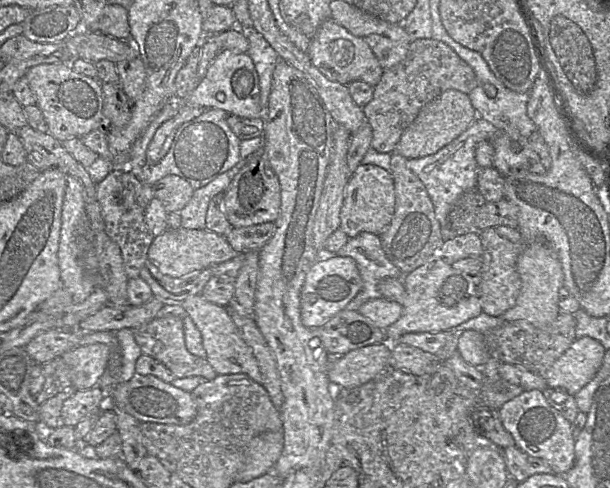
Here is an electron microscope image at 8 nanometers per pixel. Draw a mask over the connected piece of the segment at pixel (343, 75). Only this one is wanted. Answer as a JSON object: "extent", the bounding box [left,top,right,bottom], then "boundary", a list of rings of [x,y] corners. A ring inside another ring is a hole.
{"extent":[307,18,384,87],"boundary":[[[332,18],[319,26],[309,44],[307,54],[312,64],[325,77],[344,85],[353,81],[363,81],[375,87],[384,71],[364,38],[352,35]]]}

